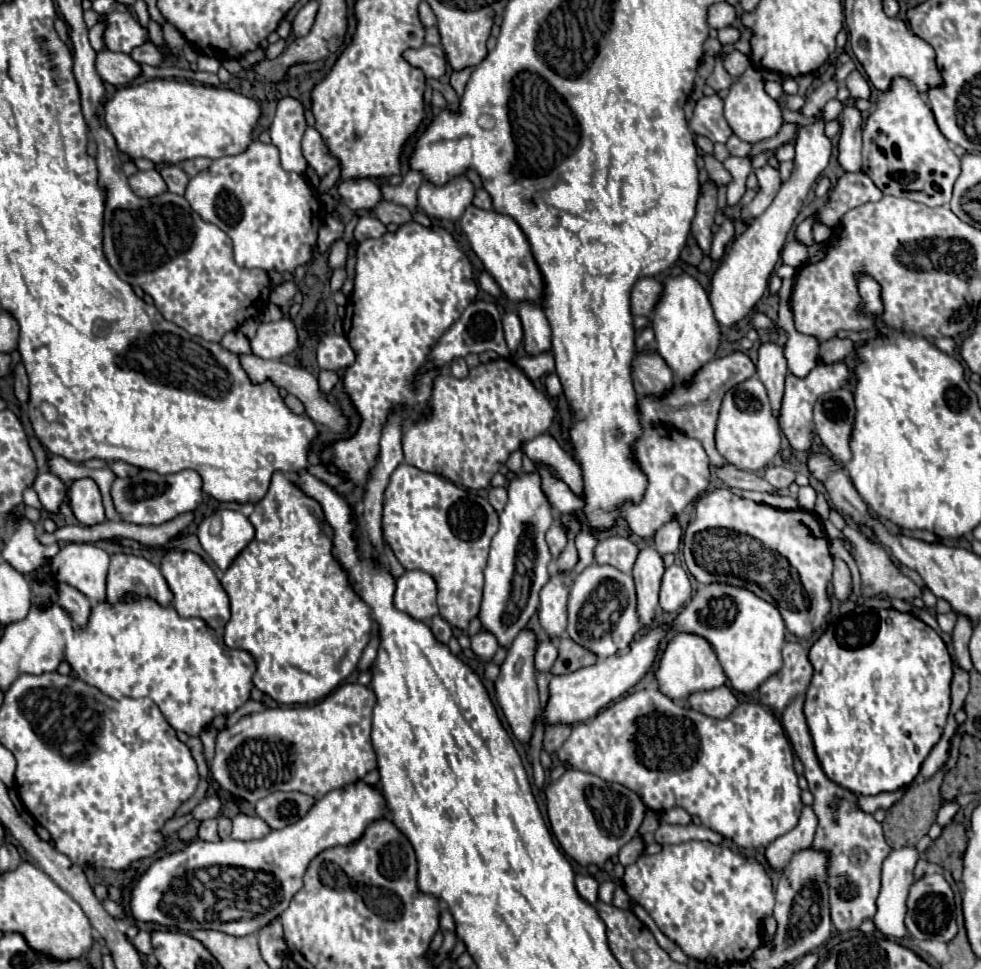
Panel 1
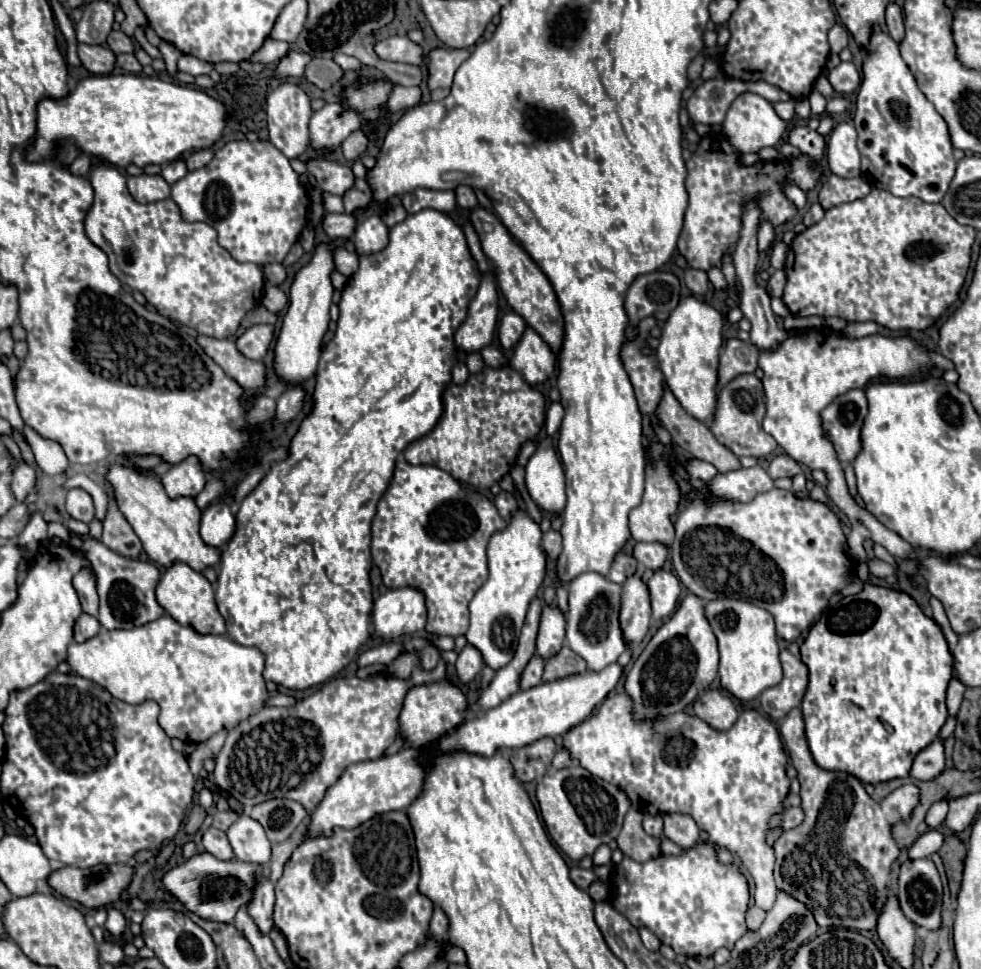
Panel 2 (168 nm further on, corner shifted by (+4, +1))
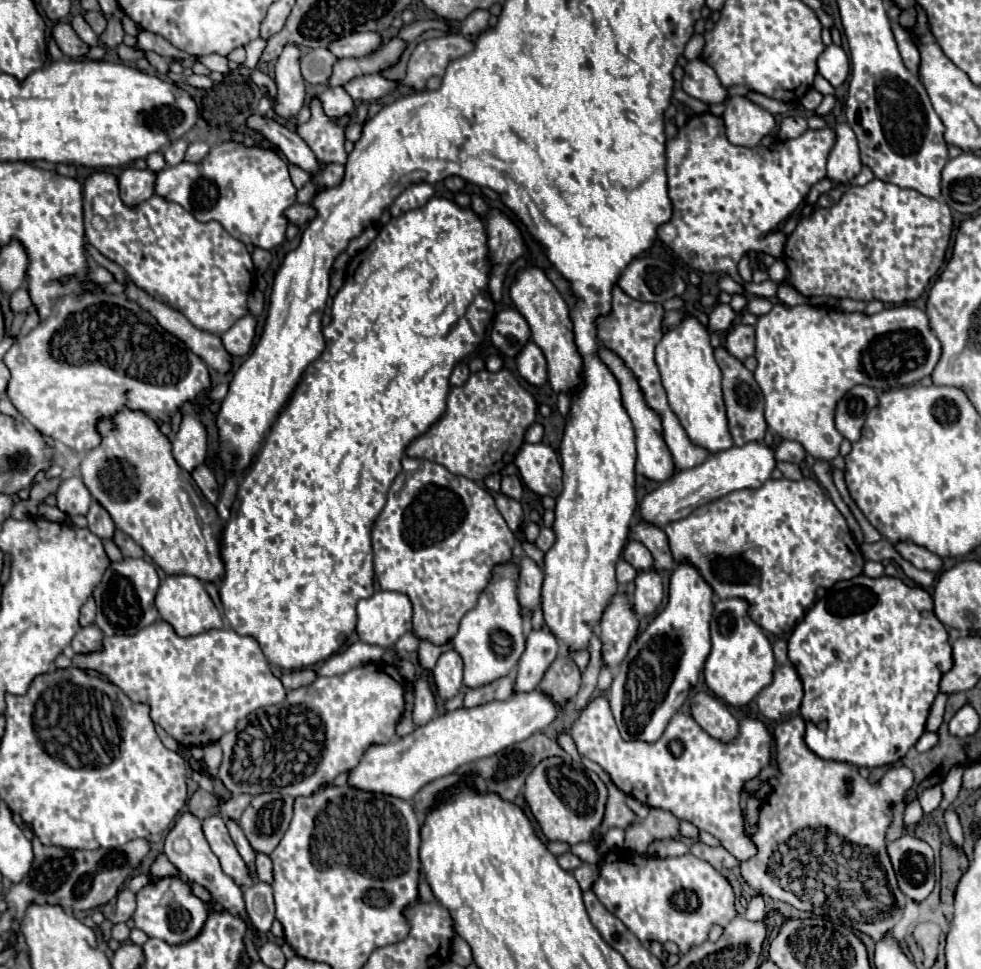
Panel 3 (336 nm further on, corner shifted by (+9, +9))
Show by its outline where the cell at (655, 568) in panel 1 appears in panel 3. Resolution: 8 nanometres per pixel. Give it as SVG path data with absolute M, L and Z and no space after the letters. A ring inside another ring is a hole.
M624 593L614 595L612 603L608 605L600 621L604 665L608 665L610 669L618 667L624 661L636 633L638 633L638 619L630 609L628 595Z

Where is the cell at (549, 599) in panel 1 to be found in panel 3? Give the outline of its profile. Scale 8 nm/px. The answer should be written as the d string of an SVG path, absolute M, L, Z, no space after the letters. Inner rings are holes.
M546 629L530 631L526 639L526 649L518 661L518 671L514 679L514 693L538 689L546 669L558 655L558 639Z

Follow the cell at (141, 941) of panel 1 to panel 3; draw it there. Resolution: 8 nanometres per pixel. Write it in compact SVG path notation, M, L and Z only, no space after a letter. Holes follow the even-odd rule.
M122 889L118 893L118 903L116 903L116 921L128 921L134 913L134 893L130 889Z

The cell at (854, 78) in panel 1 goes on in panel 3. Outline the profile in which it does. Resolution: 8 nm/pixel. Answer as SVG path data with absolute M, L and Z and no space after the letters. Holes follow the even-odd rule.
M828 45L822 55L820 55L820 75L826 77L830 81L830 85L838 87L846 81L848 77L848 71L850 71L850 63L848 63L848 57L846 53L842 51L842 47L838 45Z

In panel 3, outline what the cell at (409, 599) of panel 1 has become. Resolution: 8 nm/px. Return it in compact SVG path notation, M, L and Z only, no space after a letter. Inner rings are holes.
M378 591L358 603L356 633L362 643L392 647L412 629L410 599L394 591Z

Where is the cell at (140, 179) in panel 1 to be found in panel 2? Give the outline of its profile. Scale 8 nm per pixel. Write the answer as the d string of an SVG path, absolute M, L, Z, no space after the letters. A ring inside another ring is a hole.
M145 173L137 177L127 177L127 189L139 203L167 199L171 193L171 187L163 181L161 175L145 175Z

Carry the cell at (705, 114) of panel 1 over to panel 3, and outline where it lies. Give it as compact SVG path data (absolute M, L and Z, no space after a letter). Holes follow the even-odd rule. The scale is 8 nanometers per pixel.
M702 59L688 61L684 67L684 79L682 79L682 89L704 103L720 103L726 99L726 89L720 85L714 69L706 65Z

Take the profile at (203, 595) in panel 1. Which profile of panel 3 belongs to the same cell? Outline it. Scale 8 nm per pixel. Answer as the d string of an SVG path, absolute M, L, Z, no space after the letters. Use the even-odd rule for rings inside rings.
M188 575L166 577L156 595L156 609L158 609L160 617L166 623L170 623L174 627L176 635L180 635L180 637L192 637L192 635L200 635L200 633L224 627L218 609L214 607L202 581L196 577L188 577Z

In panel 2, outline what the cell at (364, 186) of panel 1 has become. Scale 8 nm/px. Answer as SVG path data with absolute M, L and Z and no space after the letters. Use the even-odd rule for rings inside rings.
M313 159L307 163L307 169L317 179L319 187L331 195L343 197L355 185L355 175L347 163L335 163L329 159Z

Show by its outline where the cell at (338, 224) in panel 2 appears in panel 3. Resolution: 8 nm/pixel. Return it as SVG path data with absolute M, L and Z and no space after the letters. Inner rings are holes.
M296 203L284 211L284 217L288 219L288 223L302 227L304 223L308 223L314 217L314 209L312 209L312 205L298 205Z

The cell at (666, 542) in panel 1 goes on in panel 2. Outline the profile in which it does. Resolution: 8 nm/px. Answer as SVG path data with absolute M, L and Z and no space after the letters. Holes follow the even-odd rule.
M637 543L633 549L635 559L649 569L661 569L667 559L667 553L669 549L663 543Z

